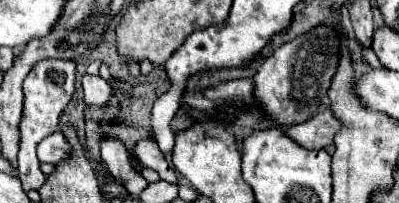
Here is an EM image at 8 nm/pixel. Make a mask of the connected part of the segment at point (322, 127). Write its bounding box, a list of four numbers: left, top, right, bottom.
[283,111,341,149]

